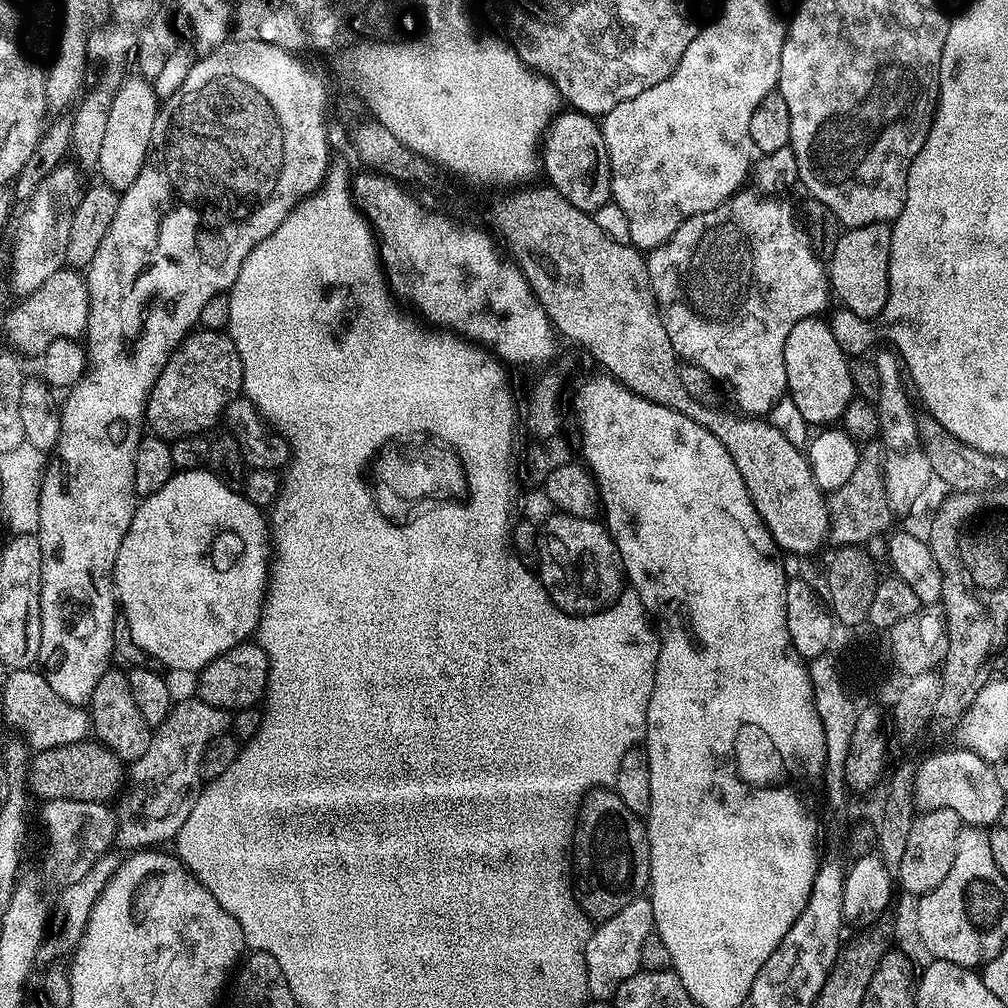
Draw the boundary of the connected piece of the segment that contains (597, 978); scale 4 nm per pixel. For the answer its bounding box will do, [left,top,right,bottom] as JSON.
[586,895,654,1001]

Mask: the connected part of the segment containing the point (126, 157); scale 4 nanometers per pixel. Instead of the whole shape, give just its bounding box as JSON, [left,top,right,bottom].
[96,74,160,190]

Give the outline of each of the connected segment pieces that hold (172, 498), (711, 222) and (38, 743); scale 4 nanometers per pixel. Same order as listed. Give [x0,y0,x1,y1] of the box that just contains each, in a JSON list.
[[110,467,270,673],[646,191,830,418],[4,670,90,753]]

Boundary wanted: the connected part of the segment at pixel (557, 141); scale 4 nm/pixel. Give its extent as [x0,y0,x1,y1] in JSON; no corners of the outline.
[542,110,612,214]

